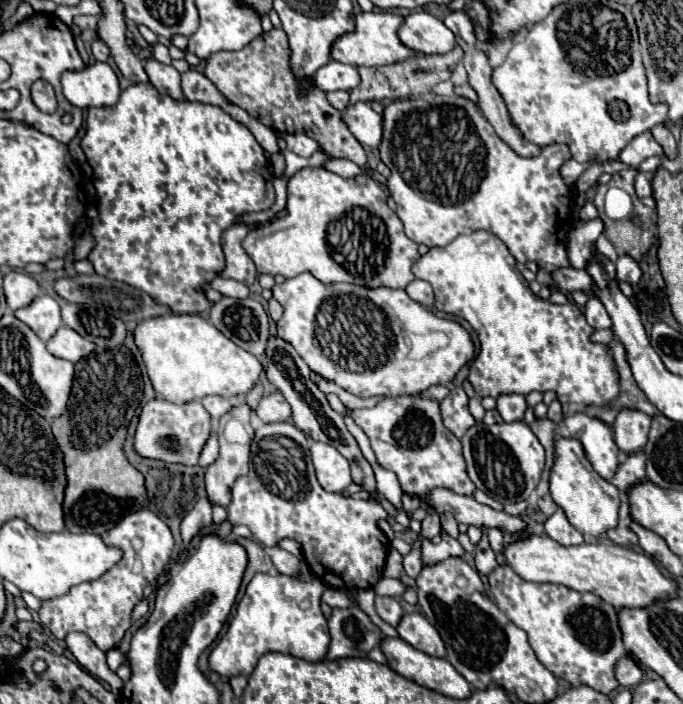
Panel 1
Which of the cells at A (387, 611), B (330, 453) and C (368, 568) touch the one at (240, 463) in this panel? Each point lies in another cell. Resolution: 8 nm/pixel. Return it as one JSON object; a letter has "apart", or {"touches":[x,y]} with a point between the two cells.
{"A":"apart","B":"apart","C":{"touches":[248,467]}}

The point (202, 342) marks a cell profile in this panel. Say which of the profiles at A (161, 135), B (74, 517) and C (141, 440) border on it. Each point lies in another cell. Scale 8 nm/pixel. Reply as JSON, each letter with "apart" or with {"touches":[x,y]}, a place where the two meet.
{"A":{"touches":[179,313]},"B":{"touches":[141,354]},"C":{"touches":[176,402]}}

